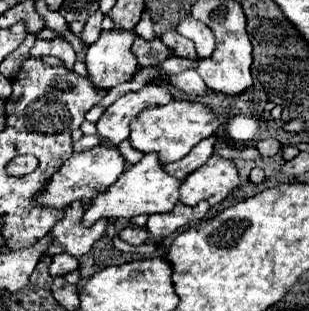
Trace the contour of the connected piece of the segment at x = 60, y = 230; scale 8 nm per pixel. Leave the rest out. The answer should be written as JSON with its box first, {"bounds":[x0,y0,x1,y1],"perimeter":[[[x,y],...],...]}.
{"bounds":[48,203,108,257],"perimeter":[[[82,203],[68,205],[64,219],[60,219],[52,229],[52,245],[48,249],[48,255],[70,253],[74,257],[82,257],[84,253],[90,251],[94,241],[102,237],[108,221],[100,219],[100,223],[94,223],[92,227],[84,227],[80,223],[82,215],[84,215]]]}

